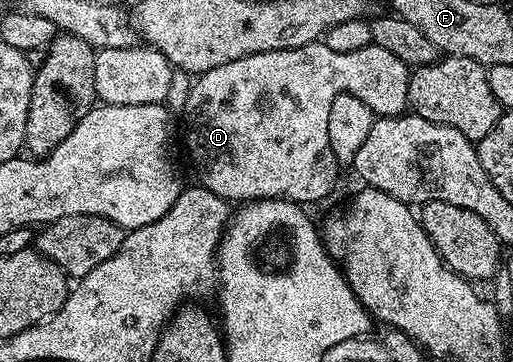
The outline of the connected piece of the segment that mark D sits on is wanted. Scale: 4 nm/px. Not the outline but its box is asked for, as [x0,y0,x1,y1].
[183,40,410,204]

